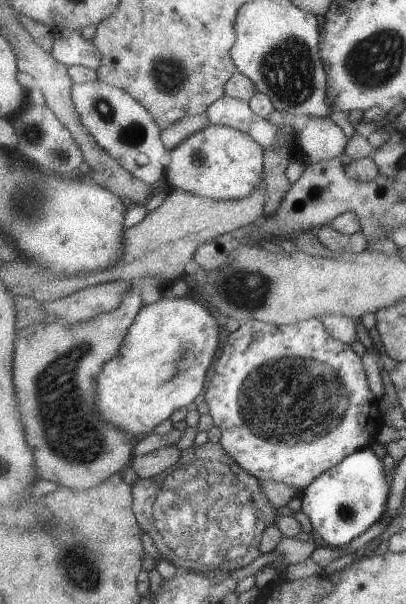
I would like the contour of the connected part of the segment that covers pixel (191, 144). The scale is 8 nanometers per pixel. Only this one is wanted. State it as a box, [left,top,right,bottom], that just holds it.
[166,124,265,200]

